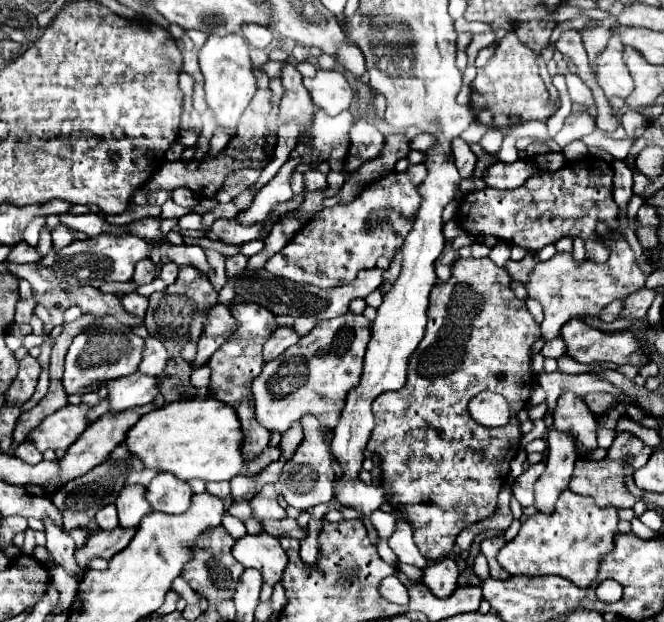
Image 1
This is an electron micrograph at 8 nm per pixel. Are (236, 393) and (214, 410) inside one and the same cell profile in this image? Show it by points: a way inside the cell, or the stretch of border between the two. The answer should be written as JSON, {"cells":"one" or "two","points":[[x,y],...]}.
{"cells":"two","points":[[208,394],[212,394],[212,397],[231,405],[236,410],[245,435],[243,454],[248,461],[257,457],[269,445]]}

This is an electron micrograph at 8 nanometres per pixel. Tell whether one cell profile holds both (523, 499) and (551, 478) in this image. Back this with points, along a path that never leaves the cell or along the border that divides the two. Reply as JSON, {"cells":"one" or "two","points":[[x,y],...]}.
{"cells":"two","points":[[533,505],[535,501],[534,485],[536,484],[538,477],[540,477],[540,475],[544,472],[544,462]]}

